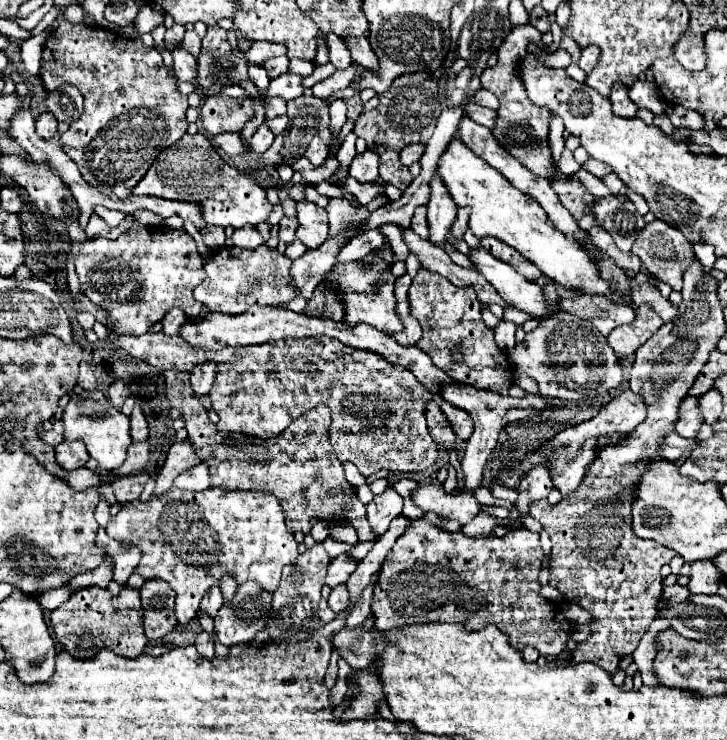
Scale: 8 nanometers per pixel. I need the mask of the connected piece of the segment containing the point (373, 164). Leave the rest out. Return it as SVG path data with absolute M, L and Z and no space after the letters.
M367 149L365 153L355 155L355 159L351 163L351 169L349 169L349 175L355 177L361 183L371 183L379 177L377 167L379 167L379 155L373 153L371 149Z

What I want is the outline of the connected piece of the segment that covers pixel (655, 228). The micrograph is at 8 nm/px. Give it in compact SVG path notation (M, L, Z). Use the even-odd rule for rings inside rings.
M651 221L645 225L645 229L637 235L637 241L633 245L633 253L643 261L645 269L655 275L659 281L669 283L675 291L681 289L683 273L689 267L689 261L693 261L693 245L685 239L685 235L679 233L679 229L673 229L665 221Z

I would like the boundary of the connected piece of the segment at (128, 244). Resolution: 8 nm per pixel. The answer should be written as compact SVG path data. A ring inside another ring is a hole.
M136 224L115 241L99 237L97 241L87 239L85 243L73 243L71 253L75 253L83 293L111 315L113 333L109 339L121 337L121 333L147 333L155 323L165 319L171 307L183 309L189 319L197 317L203 307L193 297L193 289L205 279L203 259L185 229Z

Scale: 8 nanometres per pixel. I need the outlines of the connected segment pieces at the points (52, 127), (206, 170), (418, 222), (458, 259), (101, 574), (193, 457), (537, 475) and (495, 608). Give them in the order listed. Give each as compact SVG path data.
M43 113L43 115L39 115L39 119L37 119L37 133L39 133L39 137L41 139L53 139L55 135L57 135L57 119L53 117L53 113Z
M187 133L159 155L159 159L149 167L147 175L137 183L133 193L197 203L203 207L203 221L207 225L219 225L219 227L231 225L237 229L247 223L257 225L265 221L273 209L273 205L267 201L265 189L239 169L227 165L213 151L215 147L203 133L195 135Z
M425 205L417 207L417 209L415 209L415 215L413 215L413 219L411 219L411 229L413 229L419 237L429 239L429 229L427 229L427 219L425 219L425 215L427 215L427 207L425 207Z
M448 242L445 243L443 249L448 253L451 260L457 265L460 265L468 269L476 270L475 265L473 265L471 261L469 261L469 257L454 249Z
M103 559L103 563L97 569L89 571L89 573L83 573L81 577L73 577L73 581L69 581L67 585L69 585L71 593L75 593L79 589L85 589L85 587L93 587L93 585L107 587L109 581L113 579L111 573L113 573L113 561L111 559Z
M189 439L177 441L177 443L169 449L165 465L163 465L163 467L159 469L159 473L155 475L155 481L157 481L157 485L155 485L155 495L161 495L161 493L169 491L171 485L173 485L173 481L175 481L183 471L187 471L187 469L191 469L191 467L195 467L195 465L199 465L199 463L201 463L201 459L199 459L197 453L193 451L191 441L189 441Z
M545 465L533 467L527 475L523 475L519 487L517 487L517 509L521 513L529 511L529 503L527 501L535 501L535 499L543 499L549 495L549 491L553 489L553 481L551 481L551 471Z
M413 521L405 531L405 537L395 541L381 567L381 575L371 599L375 627L379 631L389 631L393 627L403 627L405 621L455 621L467 625L465 629L477 631L483 625L495 623L511 639L513 647L523 649L531 645L537 647L541 655L559 655L565 651L565 643L569 641L571 623L567 617L563 617L563 609L559 605L547 601L539 593L541 561L543 549L539 543L539 533L531 533L527 529L515 529L501 539L493 535L467 537L461 531L451 533L427 521Z

